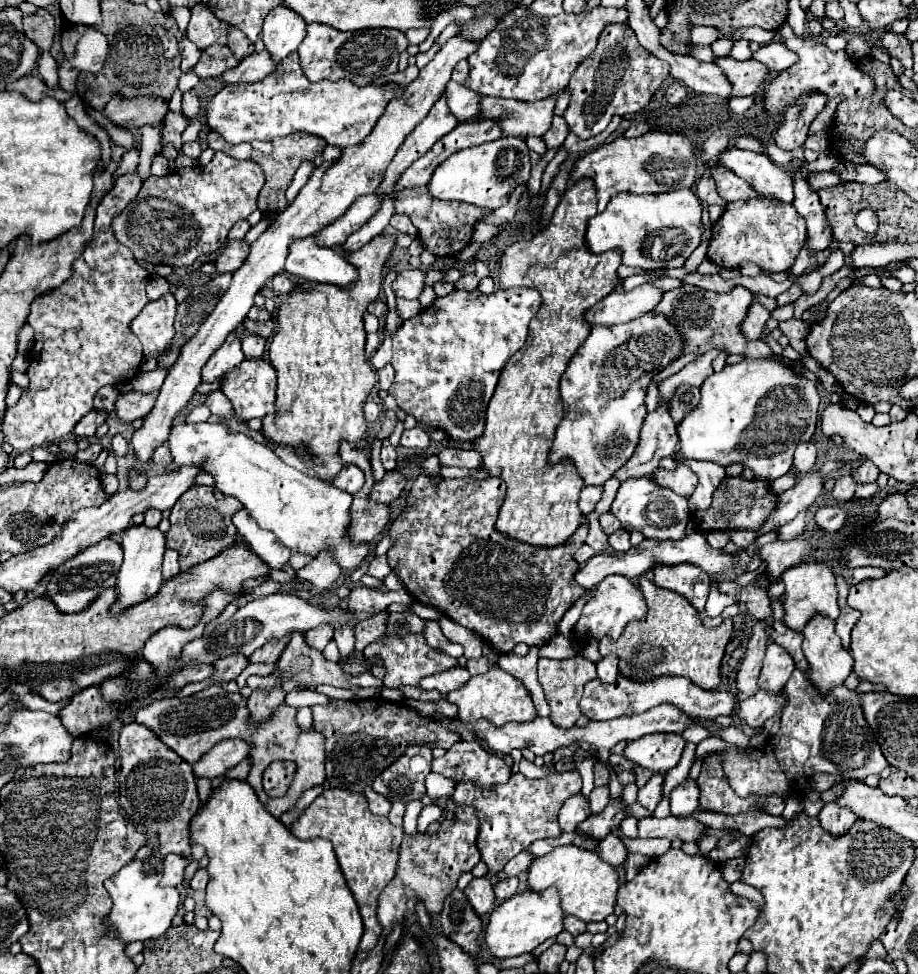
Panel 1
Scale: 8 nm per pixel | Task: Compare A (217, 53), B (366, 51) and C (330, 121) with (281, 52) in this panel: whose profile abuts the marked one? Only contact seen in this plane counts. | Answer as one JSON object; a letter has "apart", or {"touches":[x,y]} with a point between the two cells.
{"A":"apart","B":{"touches":[303,38]},"C":{"touches":[286,57]}}

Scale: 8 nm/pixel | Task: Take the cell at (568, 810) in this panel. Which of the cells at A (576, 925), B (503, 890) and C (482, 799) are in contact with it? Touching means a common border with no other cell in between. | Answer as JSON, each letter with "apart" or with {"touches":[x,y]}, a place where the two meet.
{"A":"apart","B":"apart","C":{"touches":[561,808]}}

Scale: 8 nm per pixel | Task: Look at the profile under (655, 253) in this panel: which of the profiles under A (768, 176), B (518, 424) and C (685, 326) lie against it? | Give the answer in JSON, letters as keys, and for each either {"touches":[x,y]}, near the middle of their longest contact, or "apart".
{"A":"apart","B":{"touches":[604,251]},"C":"apart"}

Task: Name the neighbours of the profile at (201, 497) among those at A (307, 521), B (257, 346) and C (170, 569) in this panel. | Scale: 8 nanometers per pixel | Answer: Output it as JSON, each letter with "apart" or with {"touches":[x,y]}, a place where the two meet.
{"A":{"touches":[229,495]},"B":"apart","C":{"touches":[178,556]}}

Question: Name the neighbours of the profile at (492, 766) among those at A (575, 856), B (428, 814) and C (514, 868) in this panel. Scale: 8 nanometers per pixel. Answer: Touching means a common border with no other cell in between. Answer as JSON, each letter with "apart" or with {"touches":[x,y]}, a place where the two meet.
{"A":"apart","B":"apart","C":"apart"}

